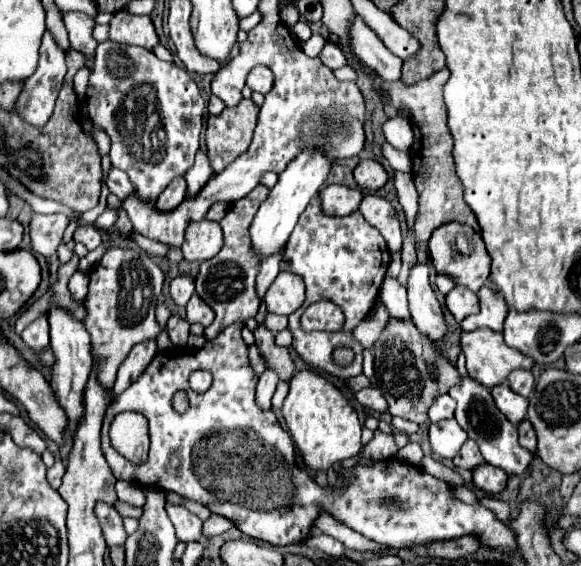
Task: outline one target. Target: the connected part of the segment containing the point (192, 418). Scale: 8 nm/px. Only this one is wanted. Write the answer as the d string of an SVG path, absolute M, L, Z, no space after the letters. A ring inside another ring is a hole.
M232 324L226 330L218 334L212 342L206 342L200 350L176 350L156 354L152 364L146 368L146 372L130 386L126 388L106 410L104 424L102 424L102 452L118 480L136 482L142 486L152 486L160 490L172 490L180 496L186 496L194 502L200 502L210 508L210 512L216 512L220 516L230 518L244 534L270 542L274 546L286 546L296 544L308 538L310 528L320 512L320 508L326 508L336 520L342 520L342 524L350 526L352 530L360 532L362 536L392 548L410 548L414 544L426 544L436 540L450 540L460 538L462 534L476 534L482 544L488 544L492 548L512 550L516 548L516 536L514 530L510 530L506 524L502 524L494 512L480 504L464 504L460 500L454 500L450 496L450 488L444 480L438 480L426 472L422 472L416 466L410 466L398 458L382 460L366 468L350 470L352 484L342 492L338 486L336 492L330 488L320 488L306 470L300 470L294 464L294 444L284 432L284 428L278 424L274 412L262 412L254 404L254 388L256 378L252 368L248 366L248 348L240 336L242 324ZM190 368L194 370L208 370L212 374L212 388L208 392L194 392L188 384ZM176 390L186 390L190 398L190 408L186 414L178 414L172 406L172 394ZM134 410L146 416L148 420L148 434L150 434L150 456L144 464L134 466L130 460L126 460L122 454L118 454L108 438L108 428L112 418L118 412Z

